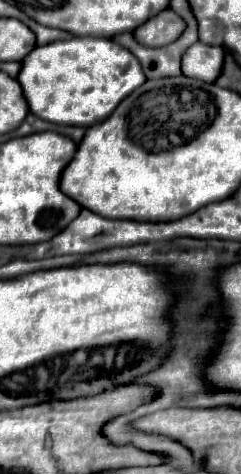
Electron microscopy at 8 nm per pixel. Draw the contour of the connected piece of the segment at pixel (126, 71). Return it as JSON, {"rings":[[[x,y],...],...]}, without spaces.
{"rings":[[[72,37],[66,41],[38,45],[28,53],[28,57],[22,59],[22,69],[16,79],[20,81],[32,115],[50,123],[78,127],[90,127],[92,123],[108,119],[108,115],[118,107],[118,103],[146,81],[138,59],[128,49],[106,37]]]}

